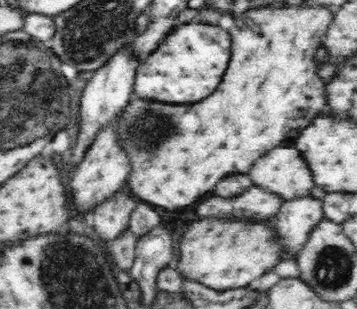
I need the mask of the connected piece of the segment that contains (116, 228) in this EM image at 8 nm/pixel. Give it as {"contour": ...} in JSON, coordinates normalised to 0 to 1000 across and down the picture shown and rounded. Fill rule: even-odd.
{"contour":[[[353,602],[319,618],[308,638],[297,638],[286,657],[263,663],[258,702],[275,767],[289,780],[308,780],[336,761],[353,735],[361,735],[364,689],[375,683],[381,650],[375,631]]]}

